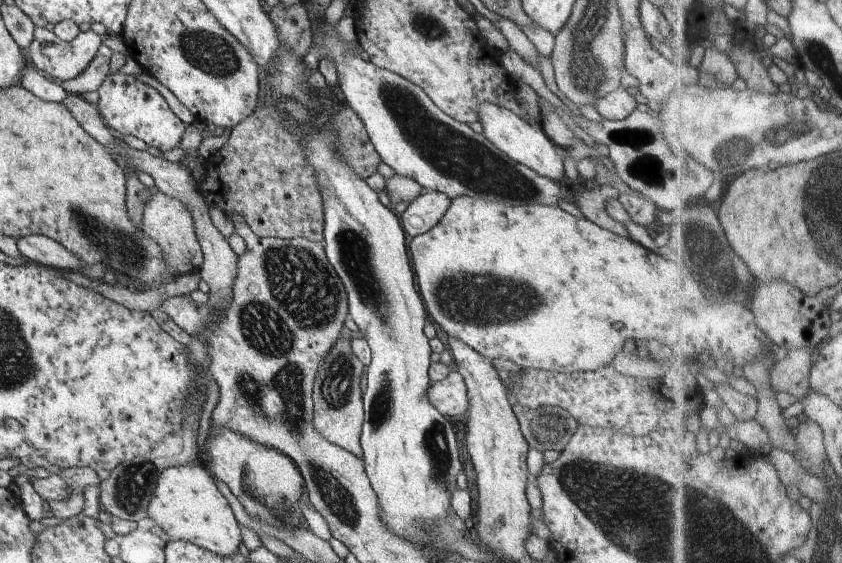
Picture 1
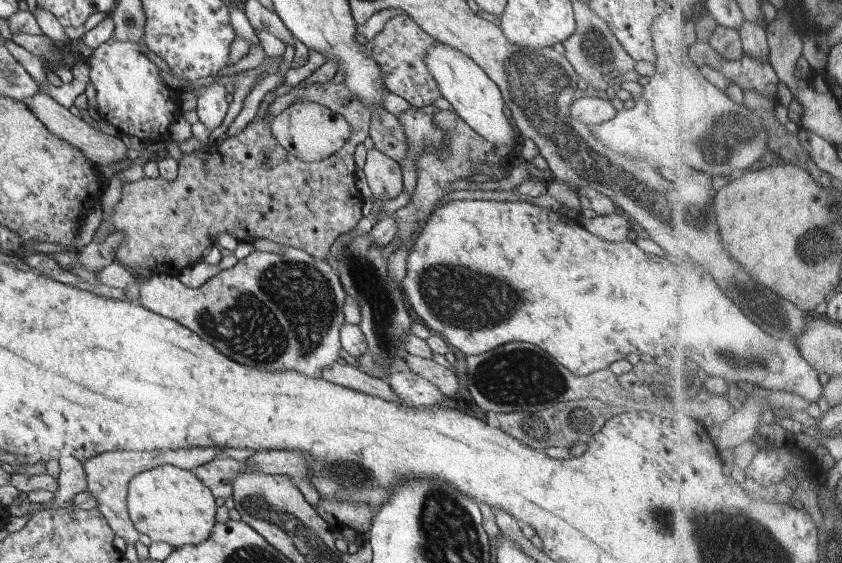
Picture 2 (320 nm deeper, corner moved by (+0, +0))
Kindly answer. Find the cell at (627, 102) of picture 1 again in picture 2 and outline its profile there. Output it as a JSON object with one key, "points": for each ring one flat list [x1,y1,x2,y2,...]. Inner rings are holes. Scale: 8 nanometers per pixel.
{"points":[[586,96,575,100,570,108,570,116,588,127,607,123,619,113,612,102,596,96]]}

